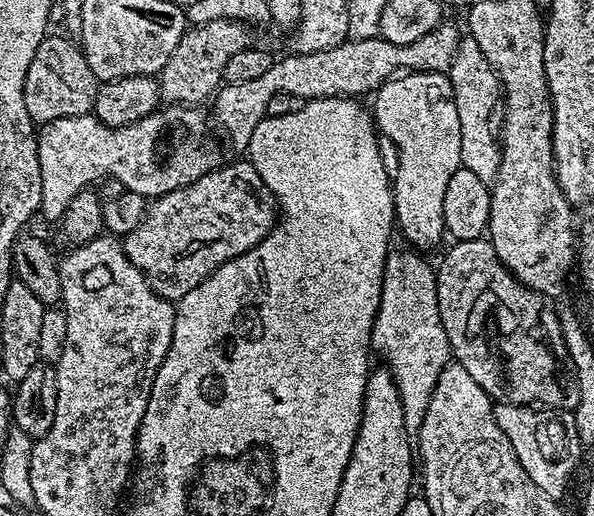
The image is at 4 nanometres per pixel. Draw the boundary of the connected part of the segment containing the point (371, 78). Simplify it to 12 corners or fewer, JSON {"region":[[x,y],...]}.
{"region":[[441,22],[395,44],[349,38],[273,59],[215,93],[247,149],[271,95],[360,98],[401,72],[447,73],[462,32]]}

